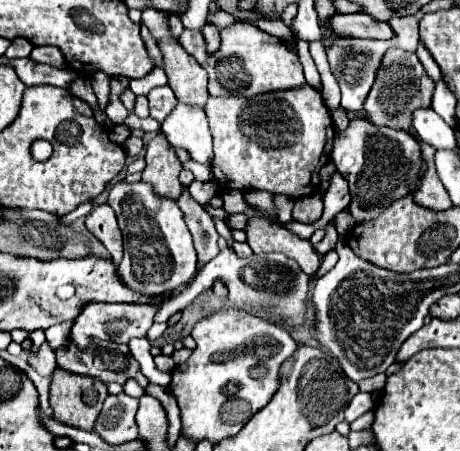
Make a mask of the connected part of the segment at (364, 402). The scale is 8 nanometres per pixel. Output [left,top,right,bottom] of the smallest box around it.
[345,391,375,423]

